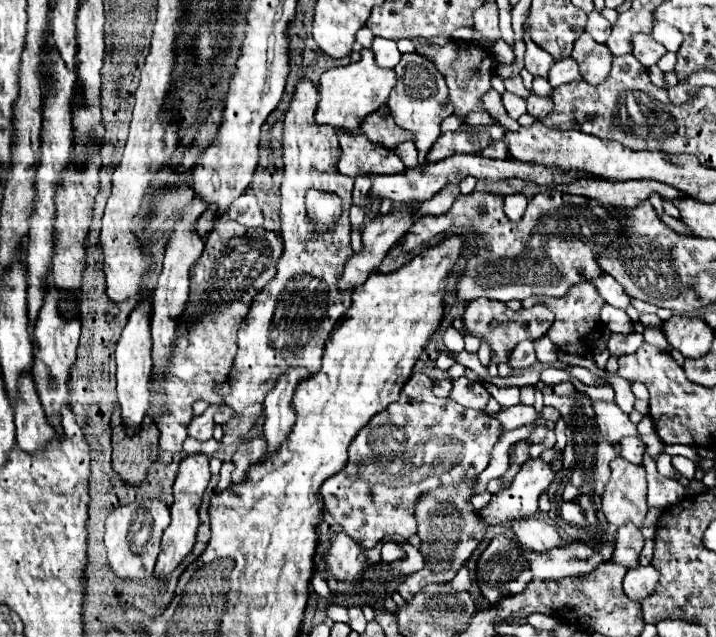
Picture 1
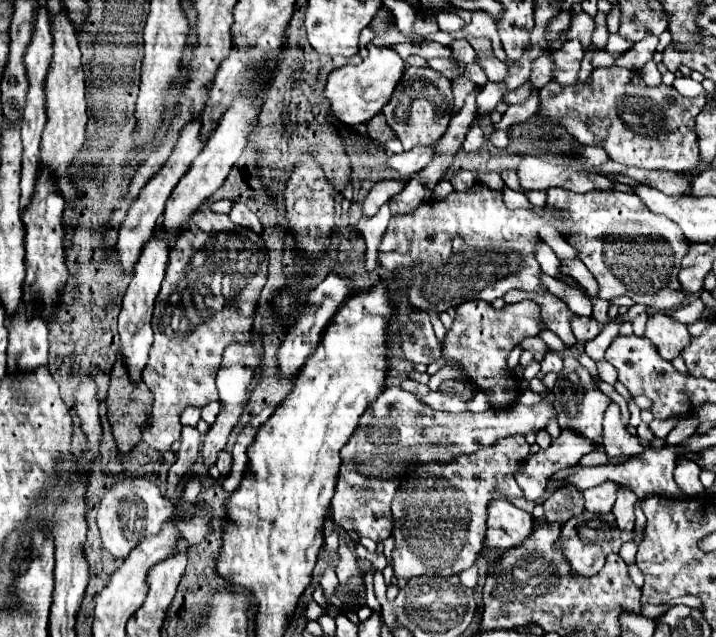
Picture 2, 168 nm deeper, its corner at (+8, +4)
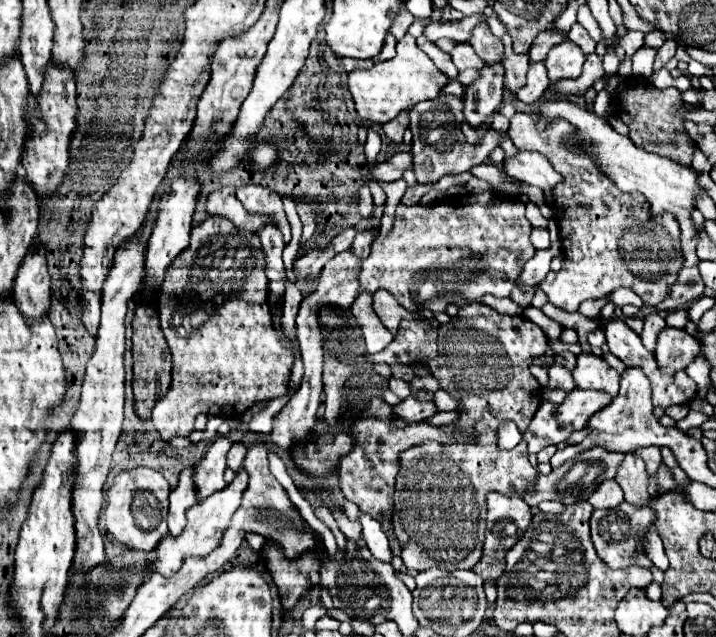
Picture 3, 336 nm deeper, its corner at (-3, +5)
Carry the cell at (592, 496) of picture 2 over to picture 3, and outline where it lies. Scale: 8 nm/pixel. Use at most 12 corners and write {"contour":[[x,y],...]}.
{"contour":[[607,480],[587,498],[593,508],[615,508],[623,490]]}

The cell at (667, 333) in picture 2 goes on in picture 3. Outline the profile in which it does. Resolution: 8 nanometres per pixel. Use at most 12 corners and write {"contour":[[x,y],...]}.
{"contour":[[665,326],[655,358],[667,378],[685,370],[699,342],[683,328]]}

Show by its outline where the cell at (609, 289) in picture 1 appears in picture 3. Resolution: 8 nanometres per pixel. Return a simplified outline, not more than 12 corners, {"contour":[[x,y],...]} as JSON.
{"contour":[[535,228],[531,232],[531,244],[537,250],[551,246],[549,232]]}

